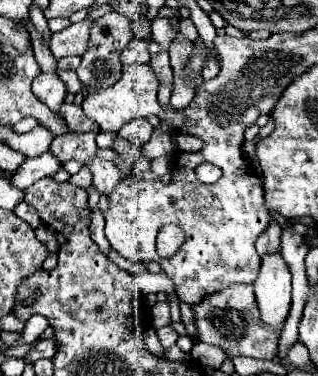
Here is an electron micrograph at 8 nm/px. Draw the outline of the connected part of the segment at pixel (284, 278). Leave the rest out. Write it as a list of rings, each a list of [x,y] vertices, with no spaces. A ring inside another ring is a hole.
[[[279,254],[263,256],[261,272],[253,282],[257,306],[265,326],[283,326],[291,308],[291,274]]]

